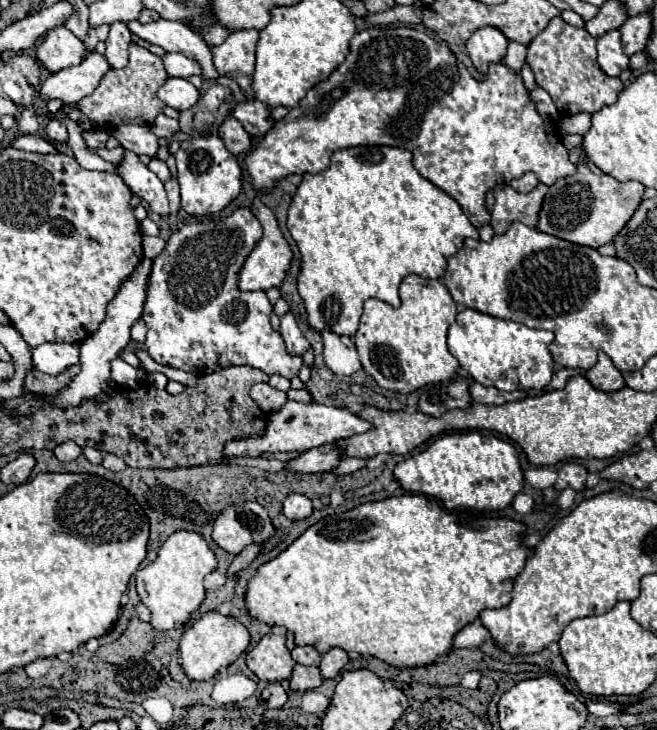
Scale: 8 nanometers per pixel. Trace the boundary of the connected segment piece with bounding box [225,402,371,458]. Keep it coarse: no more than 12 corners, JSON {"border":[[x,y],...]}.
{"border":[[285,402],[263,436],[229,440],[227,458],[305,452],[371,430],[351,412]]}

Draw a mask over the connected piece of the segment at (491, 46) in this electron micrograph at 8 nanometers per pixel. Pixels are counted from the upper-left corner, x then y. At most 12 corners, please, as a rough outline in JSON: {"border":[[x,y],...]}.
{"border":[[491,26],[467,40],[467,54],[479,74],[499,64],[507,38]]}

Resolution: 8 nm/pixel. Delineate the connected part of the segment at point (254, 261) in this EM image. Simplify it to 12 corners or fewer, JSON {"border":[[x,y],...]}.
{"border":[[259,206],[261,240],[245,258],[239,286],[279,288],[293,256],[273,212]]}

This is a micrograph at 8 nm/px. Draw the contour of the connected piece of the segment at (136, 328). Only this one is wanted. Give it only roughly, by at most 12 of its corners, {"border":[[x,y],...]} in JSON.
{"border":[[139,320],[131,328],[131,340],[137,344],[145,342],[147,326]]}

